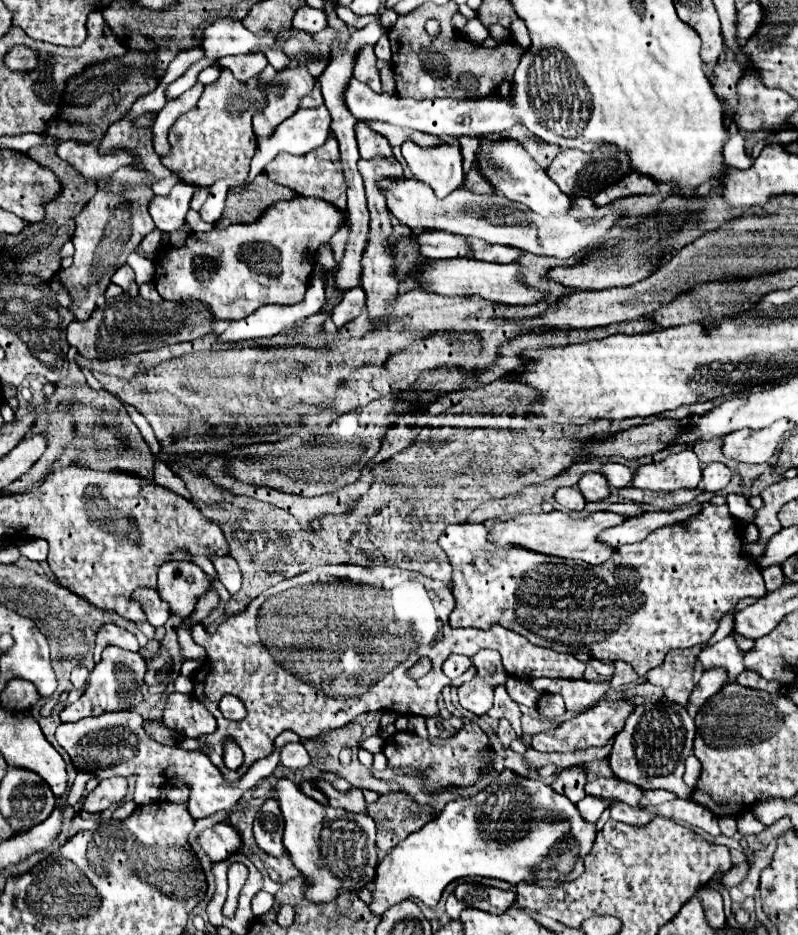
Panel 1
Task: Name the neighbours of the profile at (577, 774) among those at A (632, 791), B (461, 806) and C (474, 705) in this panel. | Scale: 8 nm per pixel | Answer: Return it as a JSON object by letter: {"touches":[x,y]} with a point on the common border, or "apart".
{"A":{"touches":[584,788]},"B":{"touches":[570,800]},"C":"apart"}

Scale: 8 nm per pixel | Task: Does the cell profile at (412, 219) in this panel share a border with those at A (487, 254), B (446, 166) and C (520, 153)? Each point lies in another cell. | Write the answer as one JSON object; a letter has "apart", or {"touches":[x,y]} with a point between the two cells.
{"A":{"touches":[497,243]},"B":{"touches":[422,182]},"C":{"touches":[529,207]}}

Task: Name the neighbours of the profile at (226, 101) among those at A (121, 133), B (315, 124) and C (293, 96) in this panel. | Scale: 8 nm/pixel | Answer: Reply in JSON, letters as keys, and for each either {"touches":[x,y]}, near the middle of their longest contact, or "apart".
{"A":{"touches":[165,165]},"B":{"touches":[250,163]},"C":{"touches":[254,114]}}

